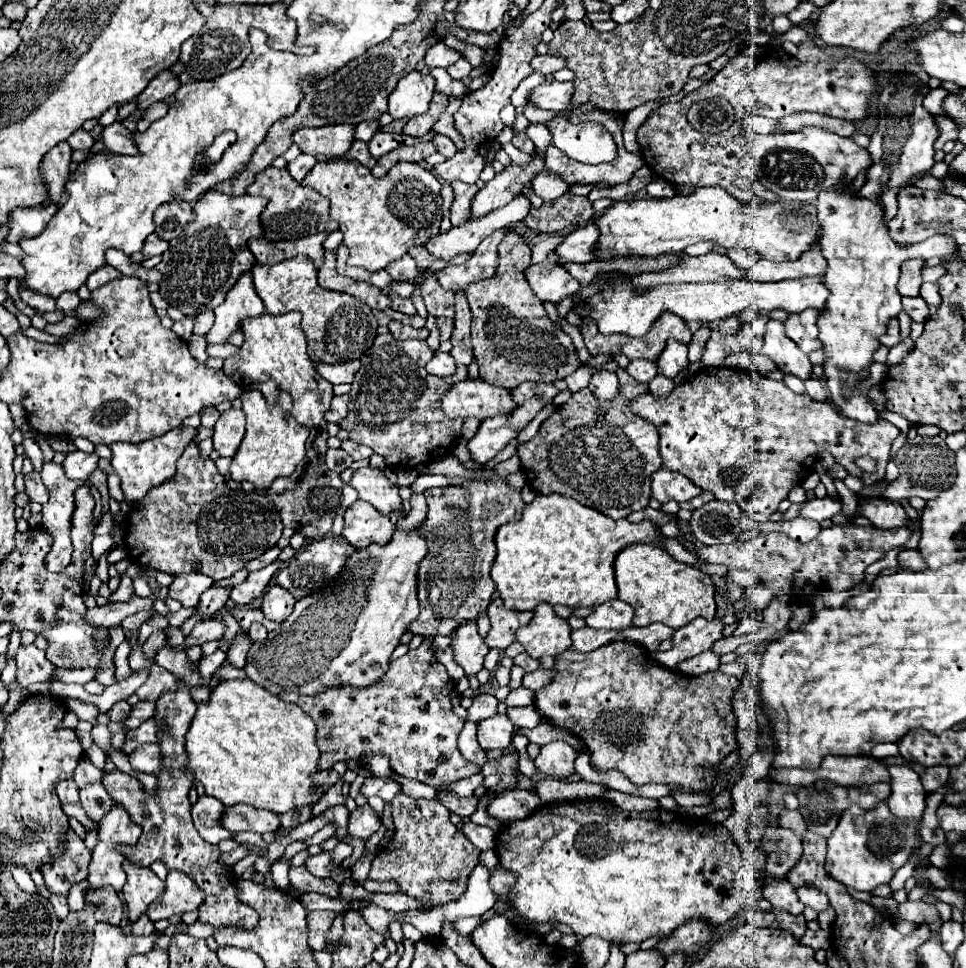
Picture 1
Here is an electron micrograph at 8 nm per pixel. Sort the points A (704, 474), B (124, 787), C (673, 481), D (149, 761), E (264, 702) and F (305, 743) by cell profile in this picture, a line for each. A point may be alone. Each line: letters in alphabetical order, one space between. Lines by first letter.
A
B
C
D
E F

